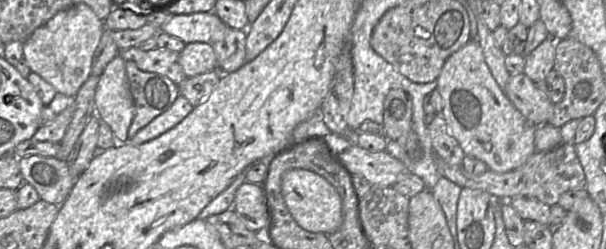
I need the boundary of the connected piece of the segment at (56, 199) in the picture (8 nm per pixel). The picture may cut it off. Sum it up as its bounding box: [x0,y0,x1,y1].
[19,156,76,206]

